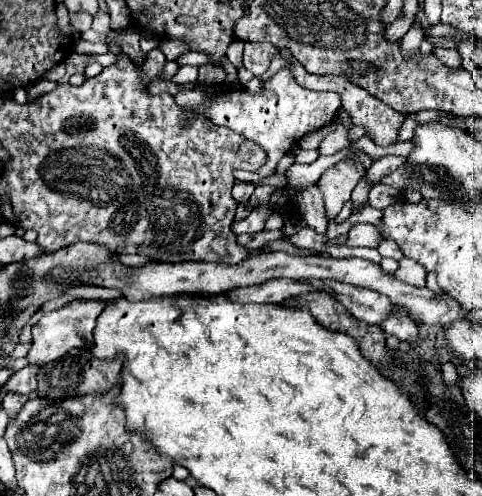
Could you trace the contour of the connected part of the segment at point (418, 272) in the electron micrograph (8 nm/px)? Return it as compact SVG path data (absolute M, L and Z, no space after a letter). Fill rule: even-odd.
M403 258L399 262L399 270L395 272L395 278L397 280L403 280L403 282L413 284L417 288L423 288L425 286L425 276L427 276L425 268L421 264L417 264L415 260L411 260L411 258Z

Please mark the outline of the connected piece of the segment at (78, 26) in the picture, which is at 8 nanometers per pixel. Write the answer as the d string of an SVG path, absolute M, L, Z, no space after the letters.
M71 14L71 24L79 34L83 34L91 28L91 16L89 14Z

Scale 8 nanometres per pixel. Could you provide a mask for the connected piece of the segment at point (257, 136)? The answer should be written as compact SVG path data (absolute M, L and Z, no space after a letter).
M279 70L269 82L263 84L261 94L249 94L243 88L221 88L219 94L209 104L201 104L199 108L193 108L193 110L203 112L211 122L227 126L229 130L245 136L247 140L267 150L269 160L259 170L255 172L235 170L233 172L235 180L257 184L261 178L271 176L275 172L277 162L289 152L289 148L299 144L299 140L305 134L331 124L335 114L341 110L341 96L335 92L299 90L299 84L291 78L291 72Z

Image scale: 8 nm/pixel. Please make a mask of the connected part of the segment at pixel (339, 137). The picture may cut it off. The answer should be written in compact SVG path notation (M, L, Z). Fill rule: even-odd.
M339 126L335 132L327 134L321 144L319 144L319 154L335 154L339 150L343 150L345 146L349 144L349 138L347 138L347 130L343 126Z

